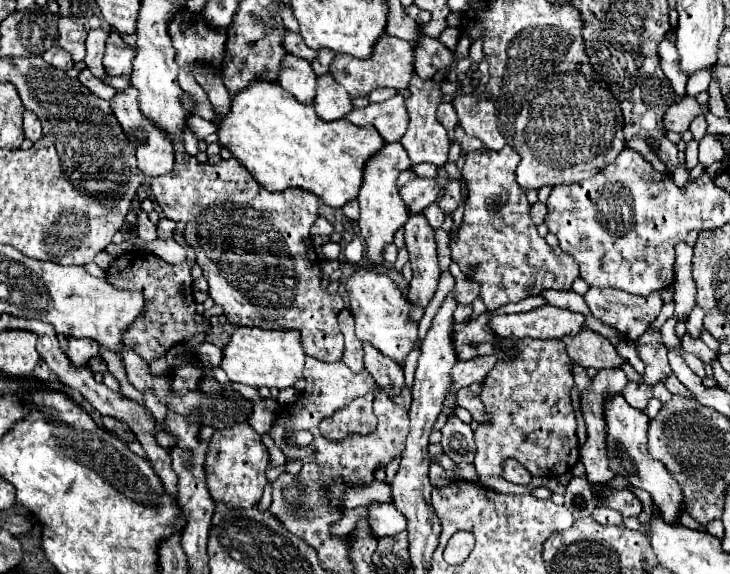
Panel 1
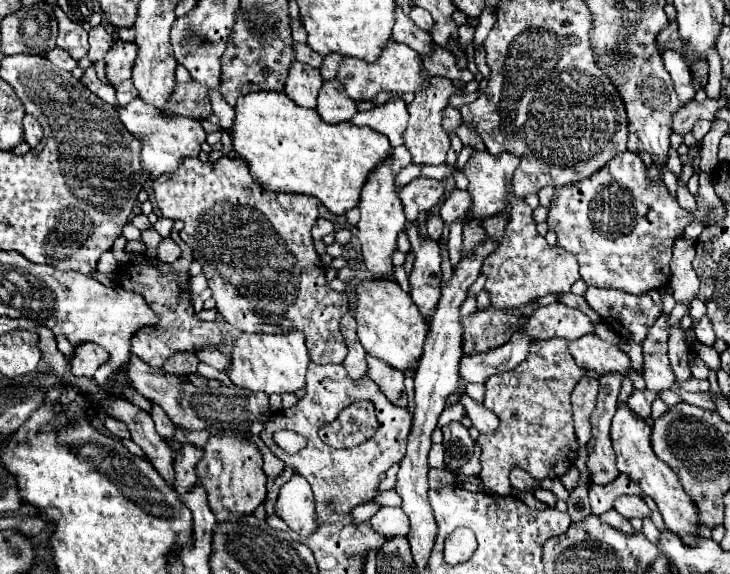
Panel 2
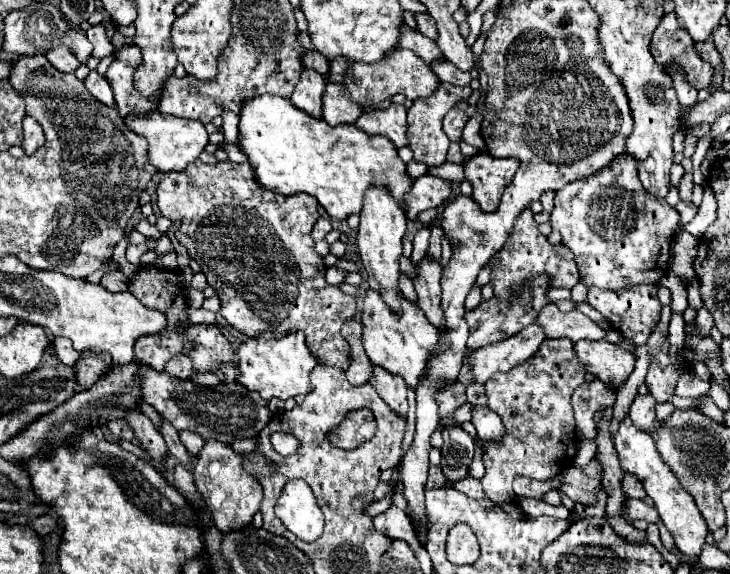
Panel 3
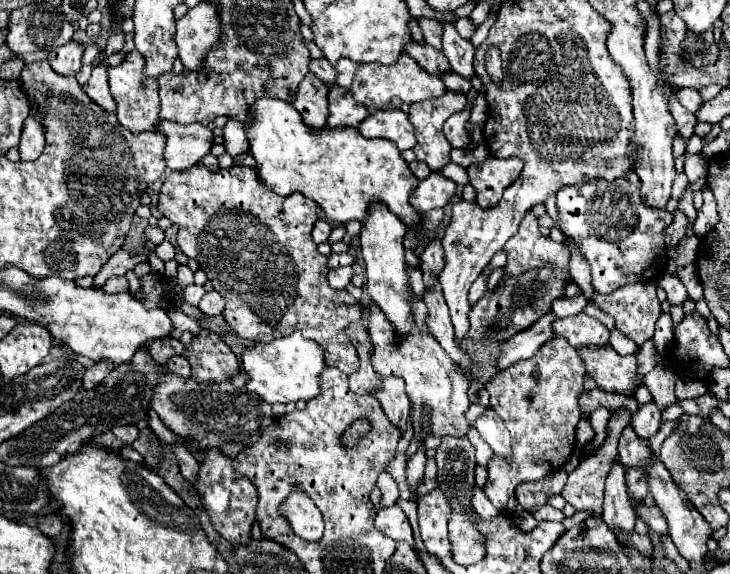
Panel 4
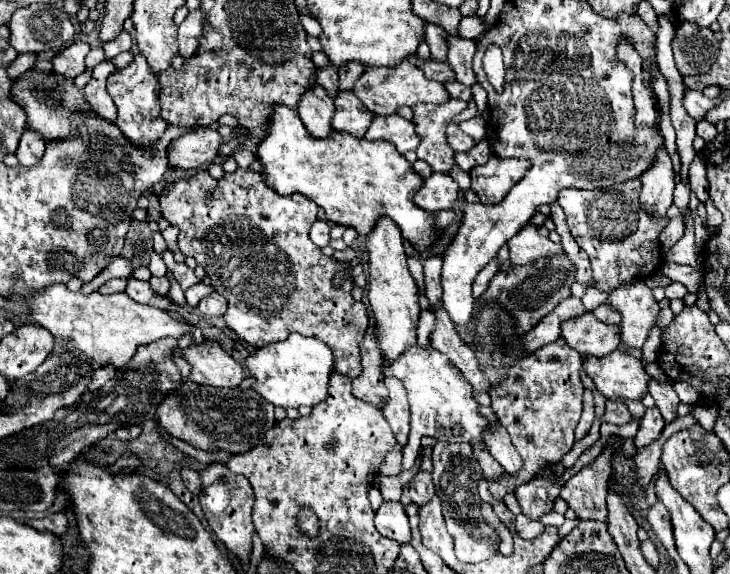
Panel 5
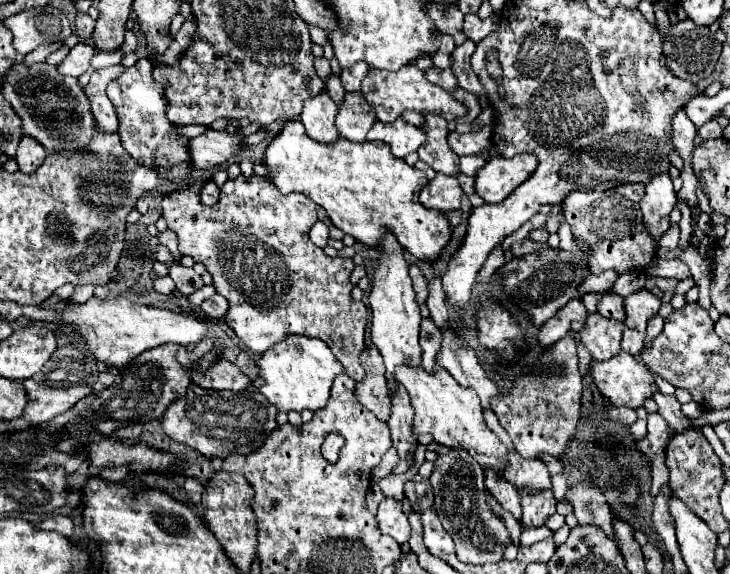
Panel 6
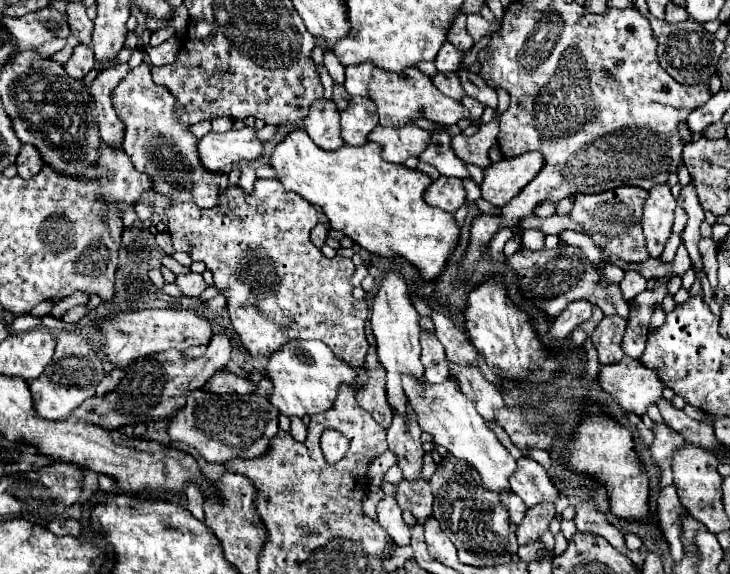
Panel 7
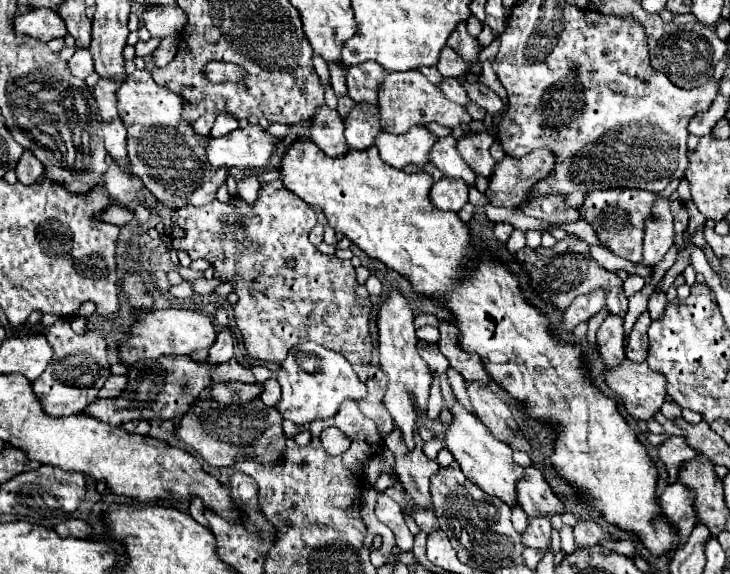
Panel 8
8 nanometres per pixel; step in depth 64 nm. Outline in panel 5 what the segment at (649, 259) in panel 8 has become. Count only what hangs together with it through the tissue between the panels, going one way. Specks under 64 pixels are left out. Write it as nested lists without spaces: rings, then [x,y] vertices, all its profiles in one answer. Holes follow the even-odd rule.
[[[666,148],[656,152],[656,162],[648,168],[642,176],[642,192],[640,192],[640,206],[654,218],[666,218],[668,208],[672,206],[672,192],[674,192],[674,170],[672,160]]]

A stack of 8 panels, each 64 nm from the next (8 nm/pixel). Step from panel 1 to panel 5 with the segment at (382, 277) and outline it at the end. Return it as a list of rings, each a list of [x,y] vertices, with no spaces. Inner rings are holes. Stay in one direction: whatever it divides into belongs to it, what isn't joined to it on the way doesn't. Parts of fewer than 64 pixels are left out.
[[[416,344],[416,348],[412,348],[412,352],[406,352],[400,360],[396,360],[392,368],[384,368],[384,376],[394,376],[402,380],[410,398],[412,428],[408,444],[404,448],[402,470],[410,470],[414,466],[422,436],[432,436],[444,442],[466,442],[474,450],[488,450],[484,442],[488,420],[482,418],[482,414],[478,412],[478,402],[472,396],[472,386],[460,376],[460,372],[456,372],[456,368],[448,364],[448,358],[442,352],[434,348],[422,348]]]

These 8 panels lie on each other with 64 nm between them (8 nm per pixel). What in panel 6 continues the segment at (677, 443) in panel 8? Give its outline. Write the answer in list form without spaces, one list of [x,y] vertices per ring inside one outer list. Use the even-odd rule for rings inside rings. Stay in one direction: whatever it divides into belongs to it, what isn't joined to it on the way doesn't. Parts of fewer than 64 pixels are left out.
[[[648,414],[648,436],[638,442],[638,450],[644,452],[652,464],[652,498],[660,494],[660,490],[668,484],[668,468],[666,468],[666,448],[674,438],[672,428],[660,414]]]

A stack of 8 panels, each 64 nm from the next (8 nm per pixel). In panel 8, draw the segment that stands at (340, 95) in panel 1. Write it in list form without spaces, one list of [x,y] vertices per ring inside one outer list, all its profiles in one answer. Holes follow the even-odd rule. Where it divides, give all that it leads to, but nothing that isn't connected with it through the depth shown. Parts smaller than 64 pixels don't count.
[[[356,104],[346,118],[346,140],[352,150],[366,150],[374,146],[380,128],[380,114],[374,104]]]

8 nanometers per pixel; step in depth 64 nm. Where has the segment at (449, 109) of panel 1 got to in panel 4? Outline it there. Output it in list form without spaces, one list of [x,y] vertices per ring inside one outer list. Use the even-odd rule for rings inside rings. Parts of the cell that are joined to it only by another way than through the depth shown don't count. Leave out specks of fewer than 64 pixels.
[[[468,103],[466,105],[466,112],[458,112],[458,114],[450,116],[450,118],[444,122],[444,134],[446,134],[448,142],[450,142],[454,148],[464,150],[464,148],[468,148],[468,146],[472,144],[470,136],[468,136],[466,130],[464,130],[464,124],[468,122],[472,108],[473,105]]]

